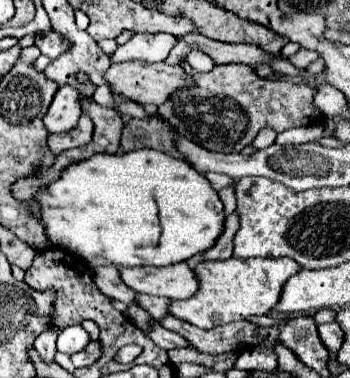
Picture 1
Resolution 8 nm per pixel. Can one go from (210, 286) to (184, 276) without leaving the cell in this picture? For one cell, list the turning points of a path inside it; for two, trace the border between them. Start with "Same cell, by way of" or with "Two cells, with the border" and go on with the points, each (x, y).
Two cells, with the border (172, 300), (190, 299), (199, 290), (200, 281), (199, 278), (196, 276), (193, 265)

